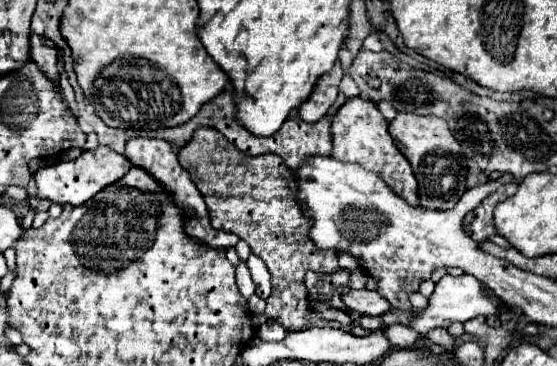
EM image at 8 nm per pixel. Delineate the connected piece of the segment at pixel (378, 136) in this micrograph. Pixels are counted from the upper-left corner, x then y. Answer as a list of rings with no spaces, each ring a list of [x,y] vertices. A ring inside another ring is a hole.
[[[349,97],[335,113],[331,125],[333,125],[331,157],[337,157],[337,161],[345,161],[345,163],[357,163],[363,169],[377,173],[379,177],[383,177],[383,181],[389,185],[389,189],[393,189],[393,193],[397,193],[409,205],[419,205],[419,189],[417,189],[413,169],[411,169],[409,161],[401,155],[397,145],[391,141],[391,135],[387,131],[389,123],[379,113],[377,105],[373,105],[371,101],[365,101],[361,97]]]

